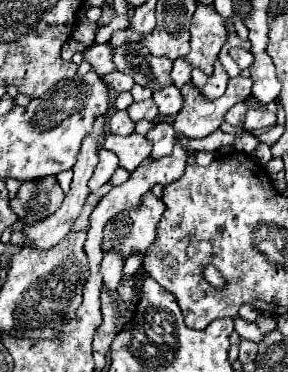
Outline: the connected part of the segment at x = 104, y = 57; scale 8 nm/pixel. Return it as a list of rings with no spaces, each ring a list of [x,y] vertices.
[[[108,43],[94,45],[94,47],[86,49],[84,51],[84,59],[92,63],[92,67],[94,67],[94,71],[98,75],[106,75],[106,73],[116,71],[116,65],[112,61],[112,47]]]

